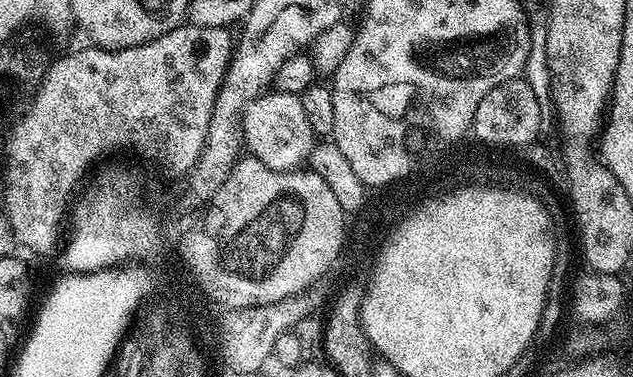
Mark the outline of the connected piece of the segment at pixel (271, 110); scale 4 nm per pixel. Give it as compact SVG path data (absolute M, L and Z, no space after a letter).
M267 91L254 101L249 102L244 110L244 145L249 156L276 171L285 169L294 171L307 164L316 144L314 128L304 115L301 96L297 93L279 93Z

